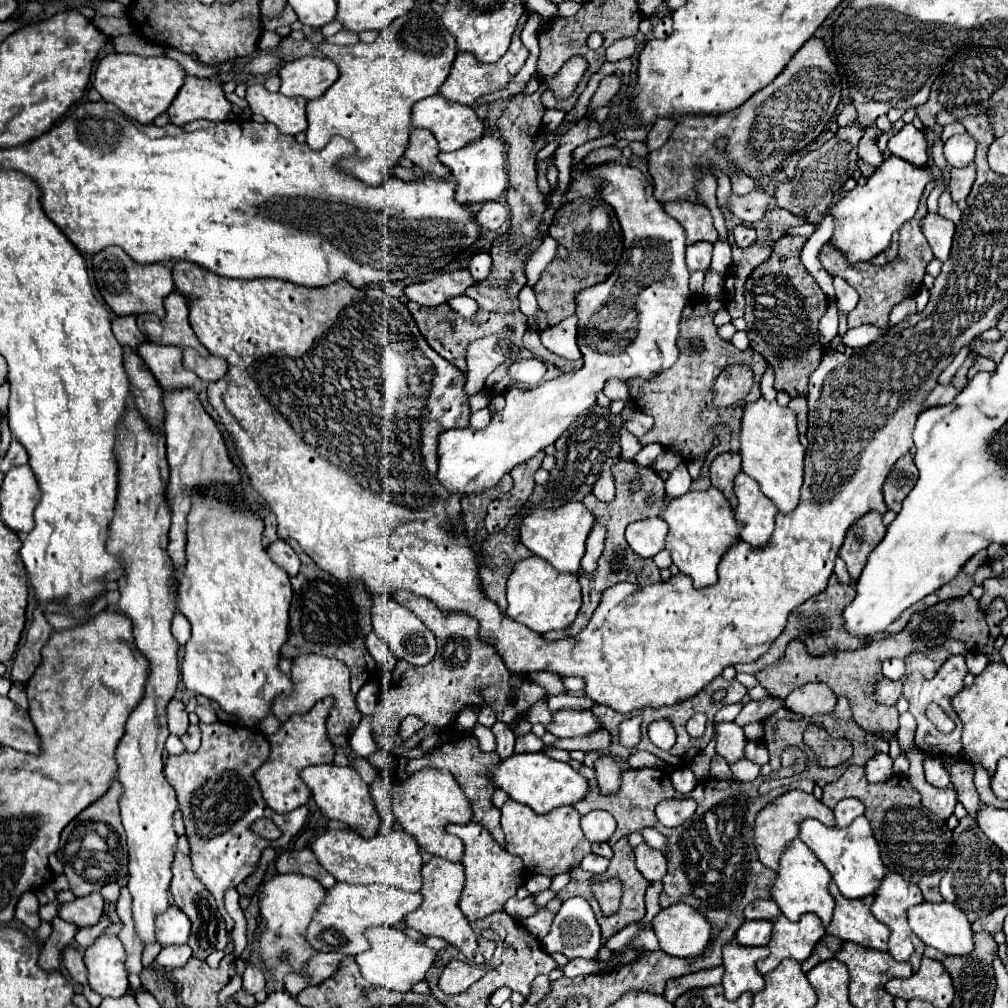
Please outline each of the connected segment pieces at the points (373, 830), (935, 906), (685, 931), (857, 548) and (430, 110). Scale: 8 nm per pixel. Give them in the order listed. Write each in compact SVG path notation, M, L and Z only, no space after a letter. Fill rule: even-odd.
M313 765L301 773L303 781L309 785L317 807L323 811L327 819L339 819L347 823L355 833L369 839L379 831L379 811L375 807L375 799L369 793L369 785L359 777L359 773L349 767L339 765Z
M921 903L907 911L913 933L945 955L973 951L973 929L967 915L949 903Z
M675 903L653 919L653 931L661 949L675 957L697 957L711 939L711 923L695 907Z
M879 511L865 513L849 527L839 555L847 563L847 571L853 583L859 579L869 553L879 545L879 541L883 539L883 533L885 533L885 525L881 521Z
M433 95L433 97L427 97L427 99L417 101L413 105L411 123L413 123L413 127L429 129L435 135L435 139L439 143L439 149L443 153L457 151L457 149L467 147L469 143L479 141L483 137L483 121L475 115L475 111L469 105L453 103L453 101L447 101L445 97L439 97L439 95Z

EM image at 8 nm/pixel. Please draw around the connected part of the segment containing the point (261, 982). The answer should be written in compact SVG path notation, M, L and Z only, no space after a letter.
M247 965L243 971L243 991L249 995L255 995L263 989L265 989L265 975L257 967Z

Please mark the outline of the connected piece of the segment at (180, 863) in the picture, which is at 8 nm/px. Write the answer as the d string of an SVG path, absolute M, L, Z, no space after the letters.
M181 851L175 853L175 861L171 865L173 869L173 881L171 881L171 893L175 899L175 905L189 917L189 921L193 923L191 929L191 937L189 937L189 947L193 949L193 957L197 959L207 959L213 951L217 949L225 949L229 935L225 929L225 921L217 909L215 897L207 891L207 887L199 881L199 877L195 875L193 867L191 867L191 859L187 855L183 855Z

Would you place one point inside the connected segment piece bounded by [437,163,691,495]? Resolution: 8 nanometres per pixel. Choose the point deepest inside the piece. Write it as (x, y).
(628, 325)

